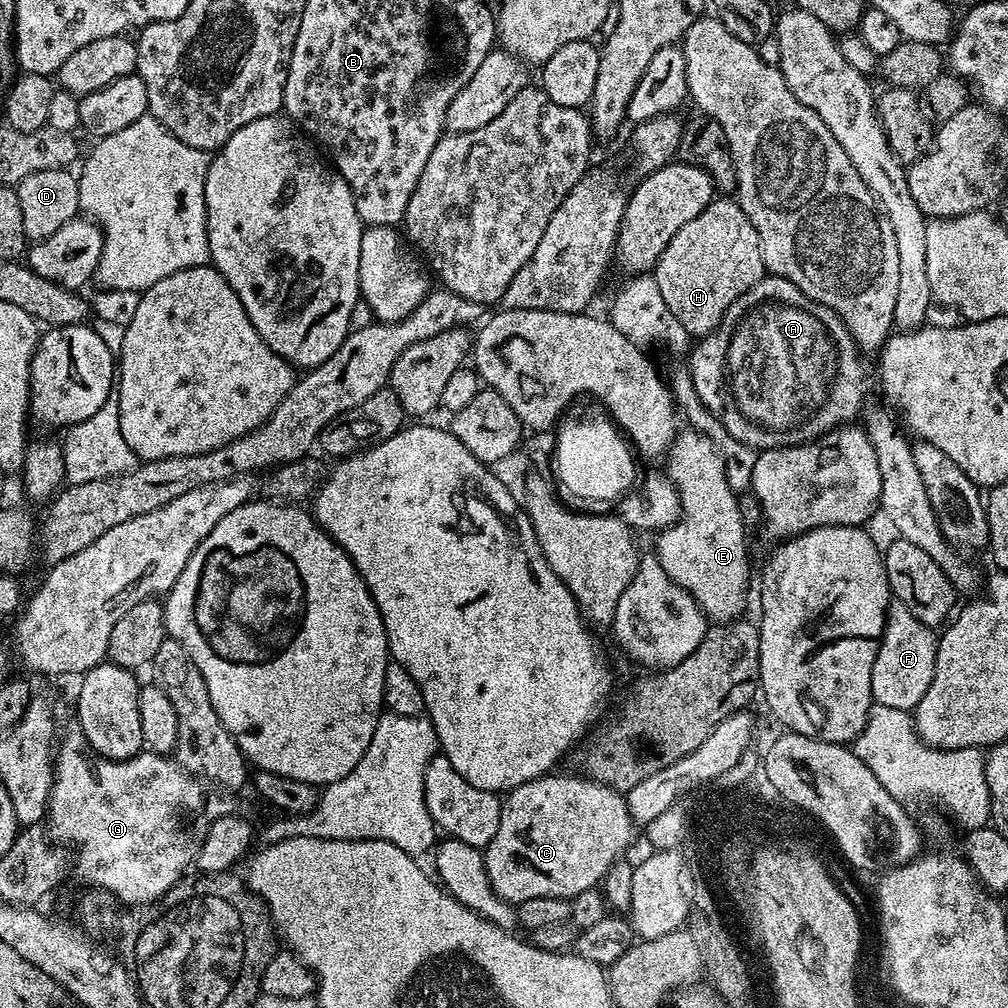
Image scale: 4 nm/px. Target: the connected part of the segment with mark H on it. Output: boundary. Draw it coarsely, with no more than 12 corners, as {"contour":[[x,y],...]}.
{"contour":[[713,199],[654,269],[692,338],[765,274],[758,230]]}

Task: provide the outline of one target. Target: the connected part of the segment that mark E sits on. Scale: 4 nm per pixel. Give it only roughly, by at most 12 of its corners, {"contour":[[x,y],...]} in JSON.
{"contour":[[677,431],[662,570],[712,622],[748,596],[748,540],[716,447]]}

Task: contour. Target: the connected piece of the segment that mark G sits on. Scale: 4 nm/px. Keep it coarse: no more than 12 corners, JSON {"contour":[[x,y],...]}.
{"contour":[[59,737],[46,831],[84,886],[151,906],[193,867],[168,836],[205,785]]}

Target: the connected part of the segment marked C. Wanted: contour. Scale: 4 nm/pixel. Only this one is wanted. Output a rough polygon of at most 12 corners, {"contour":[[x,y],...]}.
{"contour":[[540,776],[483,849],[517,906],[596,888],[638,825],[621,793]]}

